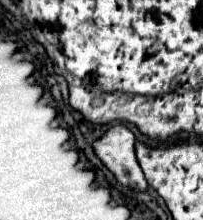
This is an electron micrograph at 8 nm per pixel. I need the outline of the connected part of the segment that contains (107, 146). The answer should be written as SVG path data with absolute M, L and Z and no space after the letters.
M127 125L109 127L95 143L95 155L115 175L121 185L129 185L137 191L147 191L147 181L135 159L135 135Z

